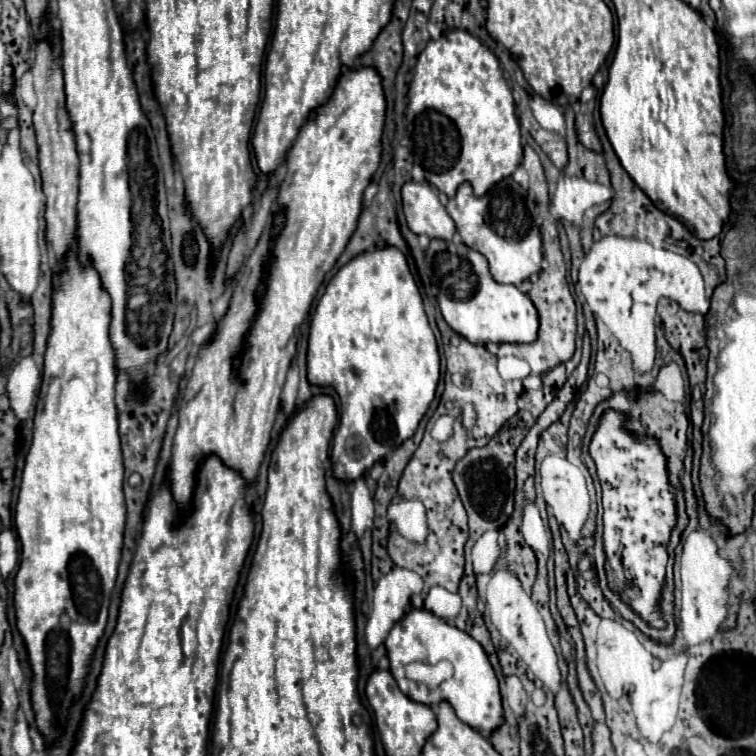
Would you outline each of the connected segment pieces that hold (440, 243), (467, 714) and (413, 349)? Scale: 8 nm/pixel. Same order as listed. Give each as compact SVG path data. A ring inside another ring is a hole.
M432 240L426 250L426 264L438 282L438 304L444 320L452 330L470 342L534 342L538 334L538 314L532 300L512 284L498 284L490 272L486 258L468 248L446 240Z
M412 608L398 624L392 626L384 646L390 660L390 672L396 678L400 690L408 698L428 706L436 706L440 700L448 700L454 712L458 714L458 718L472 728L482 728L480 732L484 736L488 736L492 728L498 728L502 724L502 702L498 692L498 678L492 670L492 664L488 662L484 648L464 630L458 630L456 626L446 624L442 618L434 616L432 612L426 612L424 608L422 610ZM440 660L452 662L454 676L436 688L428 688L426 684L412 682L404 674L404 668L410 662L436 664Z
M396 248L372 250L356 256L326 286L310 322L308 340L308 382L334 388L340 398L340 426L332 444L332 476L354 482L366 476L378 460L390 460L392 452L414 436L430 402L434 400L440 378L440 356L434 332L428 324L422 296L410 274L404 254ZM352 368L360 368L360 378Z

